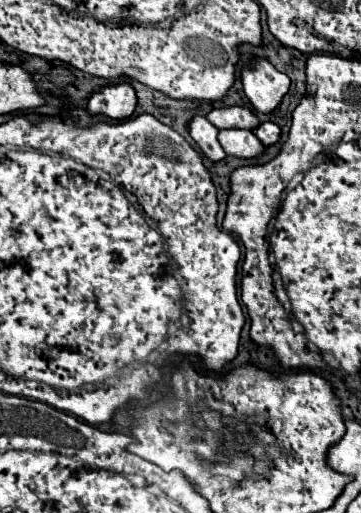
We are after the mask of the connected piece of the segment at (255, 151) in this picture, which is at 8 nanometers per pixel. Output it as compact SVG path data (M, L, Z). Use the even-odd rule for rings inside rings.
M243 128L219 130L219 142L229 156L253 158L263 152L263 144L259 142L259 138L251 130L243 130Z

